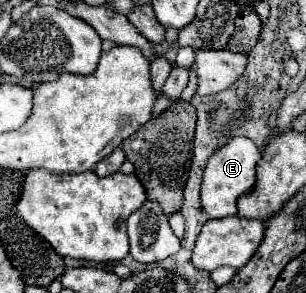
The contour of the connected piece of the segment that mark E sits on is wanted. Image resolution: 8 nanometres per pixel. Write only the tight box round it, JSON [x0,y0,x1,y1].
[202,137,262,219]

